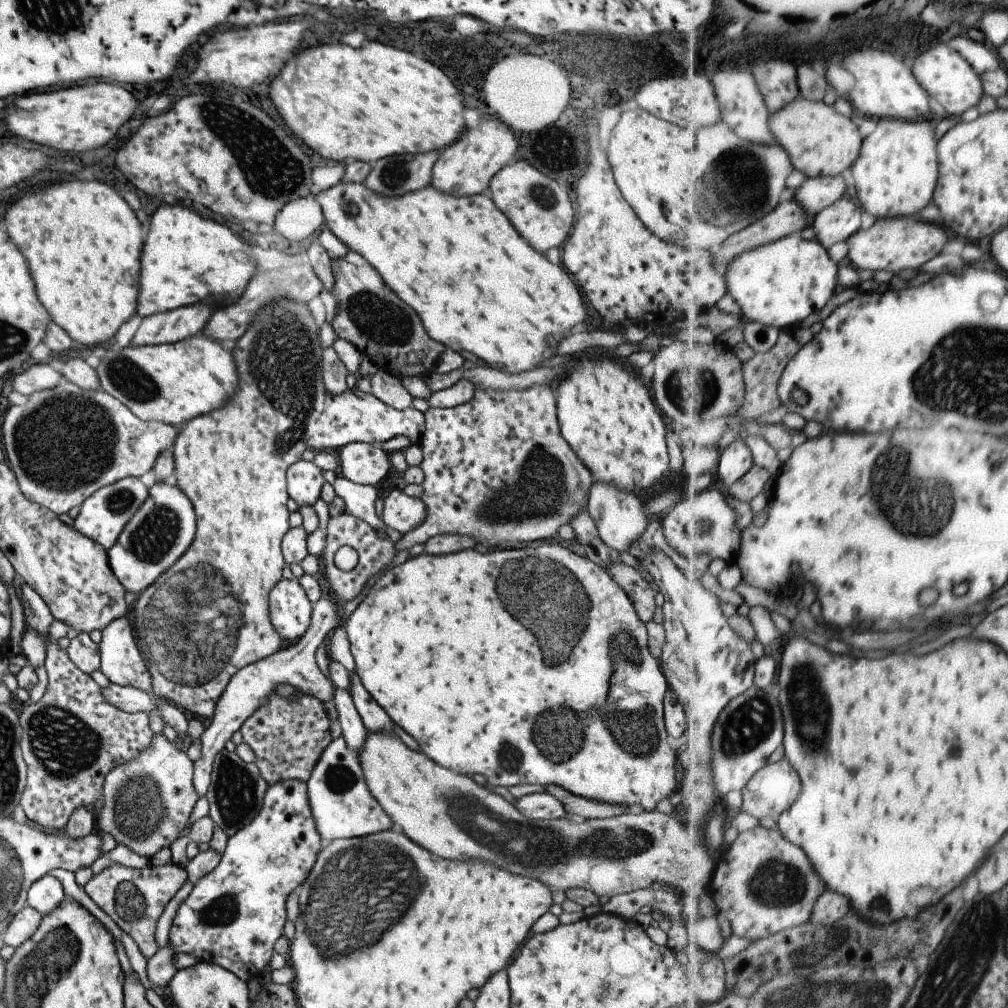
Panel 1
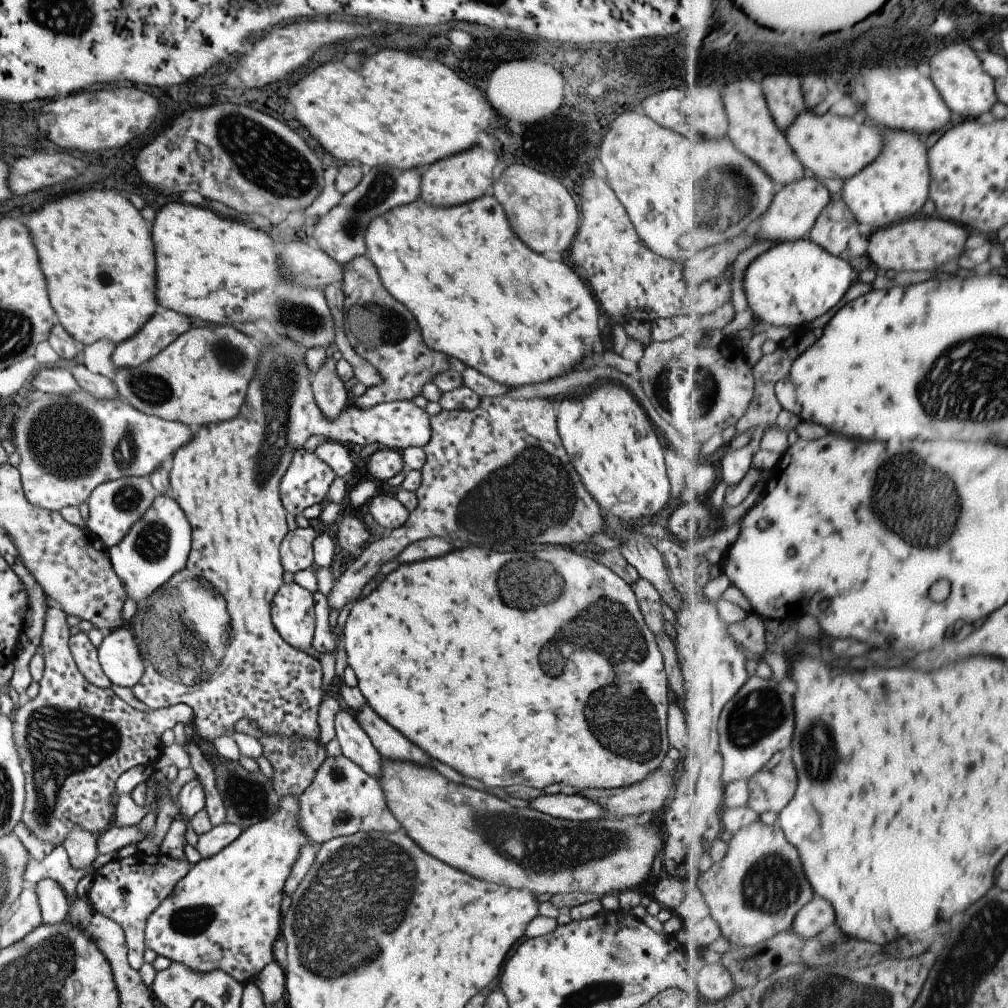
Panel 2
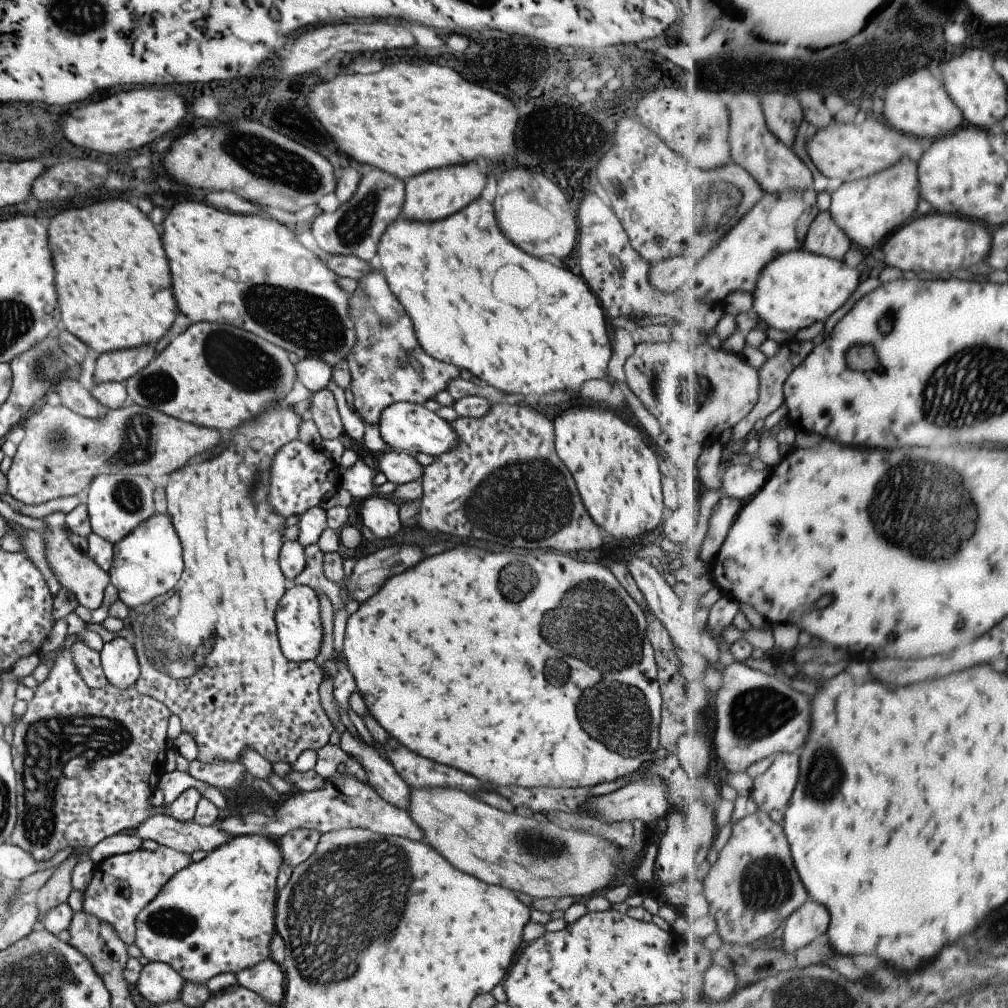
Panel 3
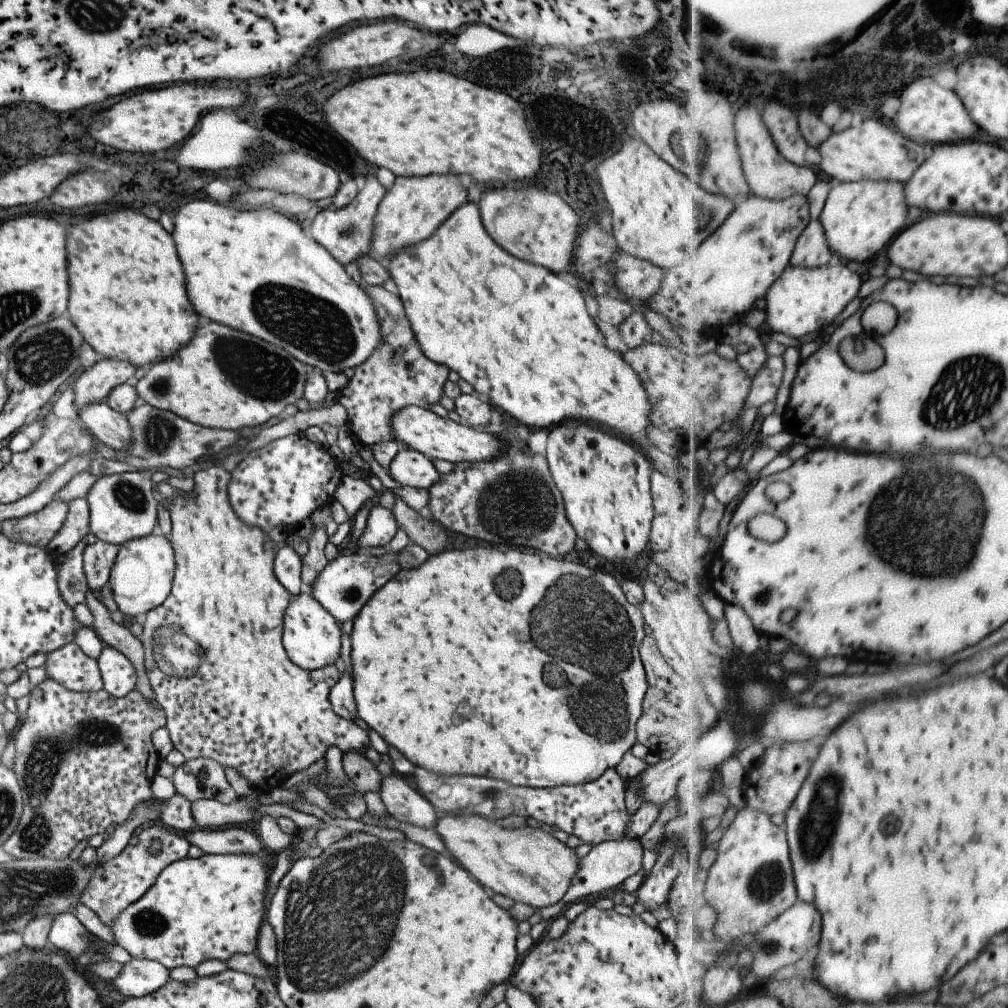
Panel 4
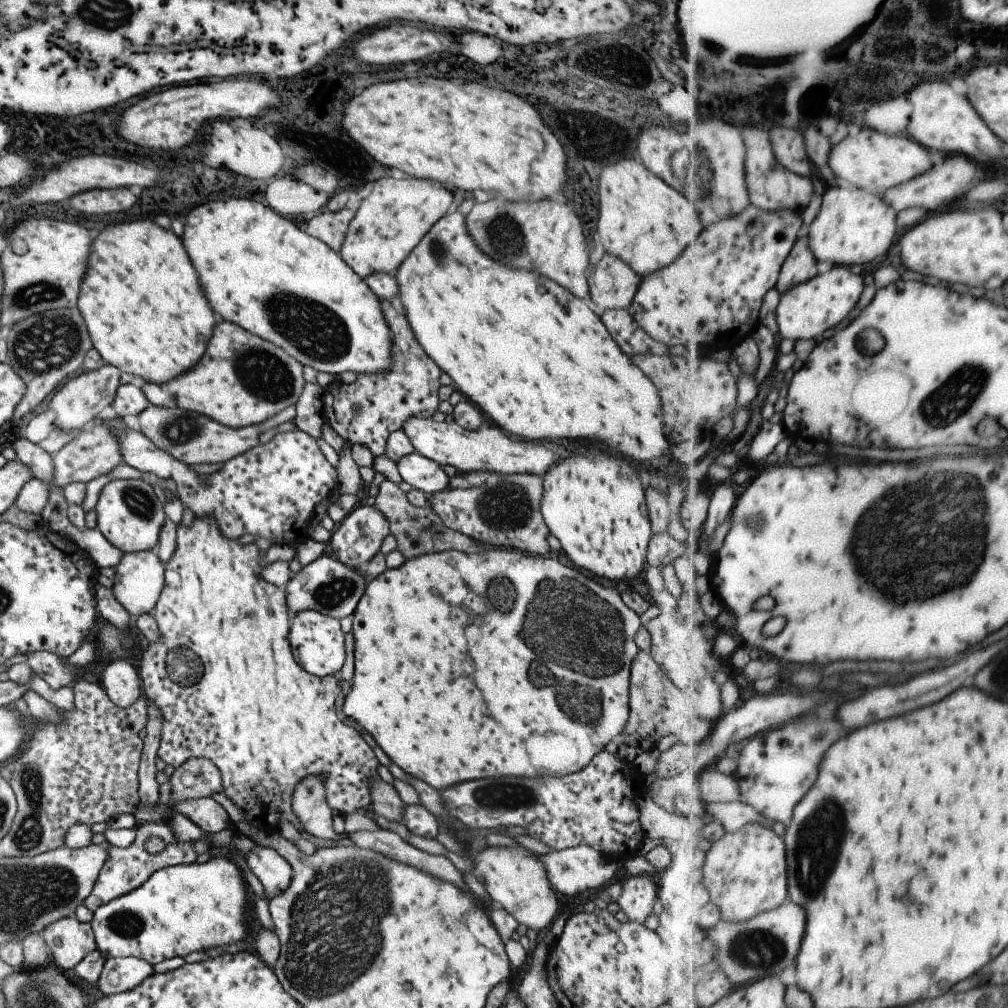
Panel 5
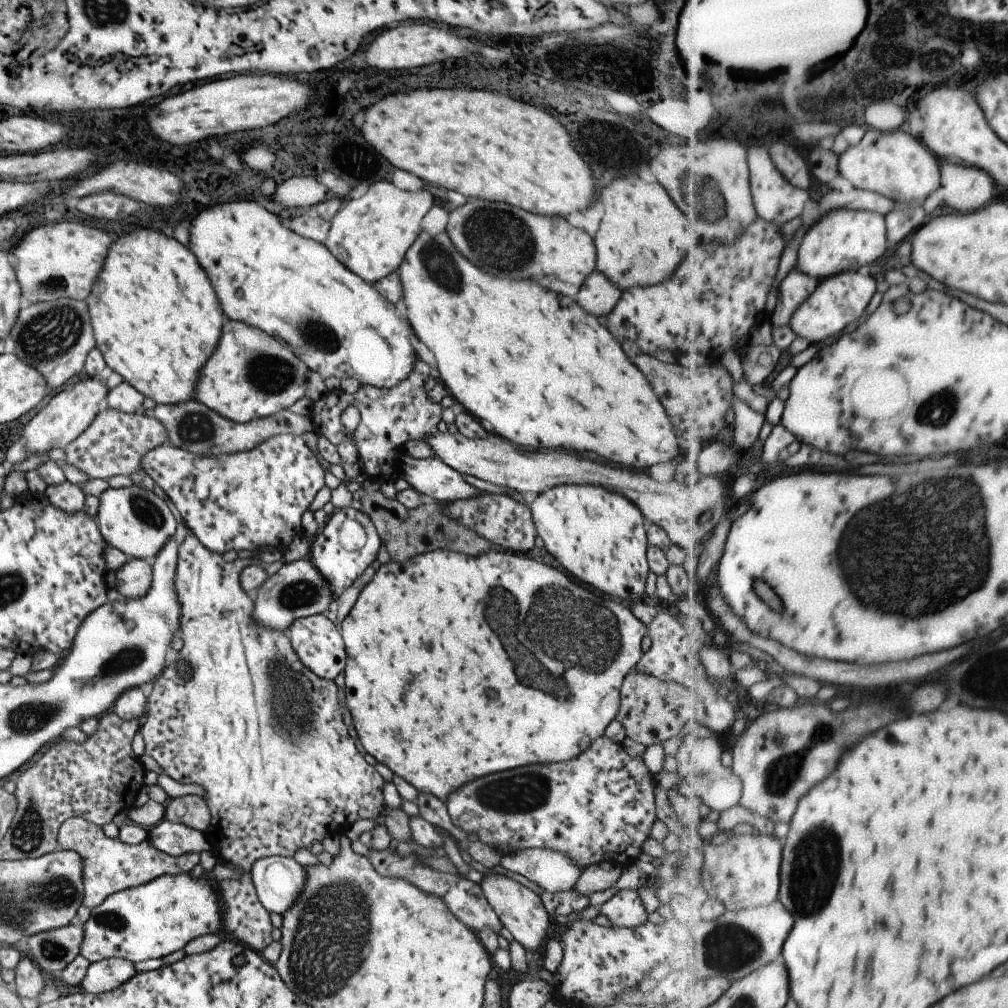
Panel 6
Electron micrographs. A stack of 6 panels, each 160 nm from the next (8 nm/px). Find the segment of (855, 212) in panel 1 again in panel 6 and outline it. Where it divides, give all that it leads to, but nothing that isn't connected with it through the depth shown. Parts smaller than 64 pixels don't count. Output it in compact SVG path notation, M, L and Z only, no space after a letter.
M797 266L784 278L784 282L780 284L779 292L781 296L778 298L776 309L773 312L773 326L783 326L790 324L791 317L796 311L796 308L801 306L802 302L817 288L819 280L807 273L801 272Z

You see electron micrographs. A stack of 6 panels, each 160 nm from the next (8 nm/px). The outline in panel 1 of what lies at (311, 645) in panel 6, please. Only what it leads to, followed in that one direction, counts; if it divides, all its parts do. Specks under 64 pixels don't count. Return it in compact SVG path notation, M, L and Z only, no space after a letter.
M281 577L267 595L268 619L283 642L296 641L310 623L312 603L296 578Z

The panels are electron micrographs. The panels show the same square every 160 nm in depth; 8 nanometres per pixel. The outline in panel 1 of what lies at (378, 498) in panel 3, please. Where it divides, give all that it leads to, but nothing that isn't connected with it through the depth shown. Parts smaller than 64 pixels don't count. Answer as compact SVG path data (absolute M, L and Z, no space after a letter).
M394 489L383 499L382 523L399 534L408 533L424 521L426 506L420 498L405 495Z

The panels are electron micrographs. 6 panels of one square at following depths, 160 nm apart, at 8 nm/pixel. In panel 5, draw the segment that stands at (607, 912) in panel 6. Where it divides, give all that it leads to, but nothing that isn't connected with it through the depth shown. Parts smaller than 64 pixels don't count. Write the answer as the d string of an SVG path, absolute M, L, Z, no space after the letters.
M627 875L620 882L621 896L616 903L629 921L643 923L652 914L656 901L656 887L647 875Z

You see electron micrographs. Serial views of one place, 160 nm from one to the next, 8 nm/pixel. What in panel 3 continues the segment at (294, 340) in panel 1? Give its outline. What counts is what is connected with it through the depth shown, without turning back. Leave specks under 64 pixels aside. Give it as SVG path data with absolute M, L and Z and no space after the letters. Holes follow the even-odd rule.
M283 401L283 405L275 403L256 417L251 417L247 422L241 423L237 427L237 430L235 430L233 437L227 440L225 448L217 455L203 458L199 462L189 462L189 464L185 464L180 469L170 472L164 488L166 512L181 543L182 559L184 562L183 572L172 589L143 604L141 606L143 610L139 614L134 614L132 609L129 610L127 619L124 621L125 627L130 629L131 634L127 638L136 651L140 668L138 679L135 682L135 690L139 694L148 695L163 703L172 714L180 718L181 730L188 732L196 742L198 755L195 759L202 763L215 764L227 760L235 760L241 750L243 750L243 746L250 746L270 764L274 762L286 762L292 765L303 750L309 748L316 751L319 747L326 745L329 735L333 731L332 724L324 708L321 706L318 688L323 675L331 675L333 678L336 673L335 663L333 660L328 660L320 667L315 664L315 661L301 661L296 663L288 661L283 656L278 645L276 624L274 621L278 600L283 596L285 590L284 576L281 574L278 565L278 552L283 543L281 528L285 524L285 518L280 517L267 502L268 482L270 481L269 469L276 450L279 450L279 447L285 443L297 439L297 430L299 430L299 424L301 424L302 420L303 418L286 402ZM407 401L391 403L380 412L376 426L379 436L387 448L410 455L425 453L434 457L453 448L458 443L458 438L449 423L419 403L408 403Z

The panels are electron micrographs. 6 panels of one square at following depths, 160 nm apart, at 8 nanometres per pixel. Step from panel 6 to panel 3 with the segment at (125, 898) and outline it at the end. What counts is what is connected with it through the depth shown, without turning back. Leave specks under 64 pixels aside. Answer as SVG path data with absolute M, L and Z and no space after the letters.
M264 832L250 835L237 835L229 838L225 844L214 848L205 858L199 862L191 862L185 868L178 870L171 878L164 882L164 885L159 889L155 898L144 906L136 916L134 927L134 944L140 949L142 956L147 958L151 963L168 964L177 974L184 980L197 985L205 985L205 982L216 974L221 972L231 972L235 974L237 971L242 971L246 968L255 966L258 962L264 961L270 955L269 943L271 936L275 930L275 907L277 889L275 888L275 878L277 878L277 868L282 862L282 856L278 849L277 843L269 839Z

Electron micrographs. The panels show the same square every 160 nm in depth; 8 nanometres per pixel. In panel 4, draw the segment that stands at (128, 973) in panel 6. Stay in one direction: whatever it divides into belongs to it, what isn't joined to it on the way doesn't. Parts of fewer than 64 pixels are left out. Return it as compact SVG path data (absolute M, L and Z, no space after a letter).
M131 959L111 983L123 996L137 998L156 991L169 979L169 971L160 962Z

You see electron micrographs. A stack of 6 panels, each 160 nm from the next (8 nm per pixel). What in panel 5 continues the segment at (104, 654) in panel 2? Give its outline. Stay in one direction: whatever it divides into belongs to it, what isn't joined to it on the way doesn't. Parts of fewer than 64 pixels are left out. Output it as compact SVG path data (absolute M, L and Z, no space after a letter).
M126 659L109 661L104 665L99 685L109 700L121 708L131 706L143 694L137 669Z

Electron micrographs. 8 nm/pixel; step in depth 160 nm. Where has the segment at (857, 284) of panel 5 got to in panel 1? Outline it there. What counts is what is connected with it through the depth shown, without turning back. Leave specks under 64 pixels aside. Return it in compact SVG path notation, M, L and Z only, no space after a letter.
M796 234L743 252L728 264L724 273L728 293L737 301L745 318L781 329L805 320L831 300L839 269L823 243Z

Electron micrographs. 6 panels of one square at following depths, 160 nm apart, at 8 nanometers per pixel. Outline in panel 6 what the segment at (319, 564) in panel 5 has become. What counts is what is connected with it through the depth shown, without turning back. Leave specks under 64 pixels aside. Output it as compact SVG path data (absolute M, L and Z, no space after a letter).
M306 559L285 563L273 574L267 577L256 590L253 597L253 610L249 614L256 625L269 629L283 631L295 620L314 614L325 613L333 608L334 596L328 580Z

